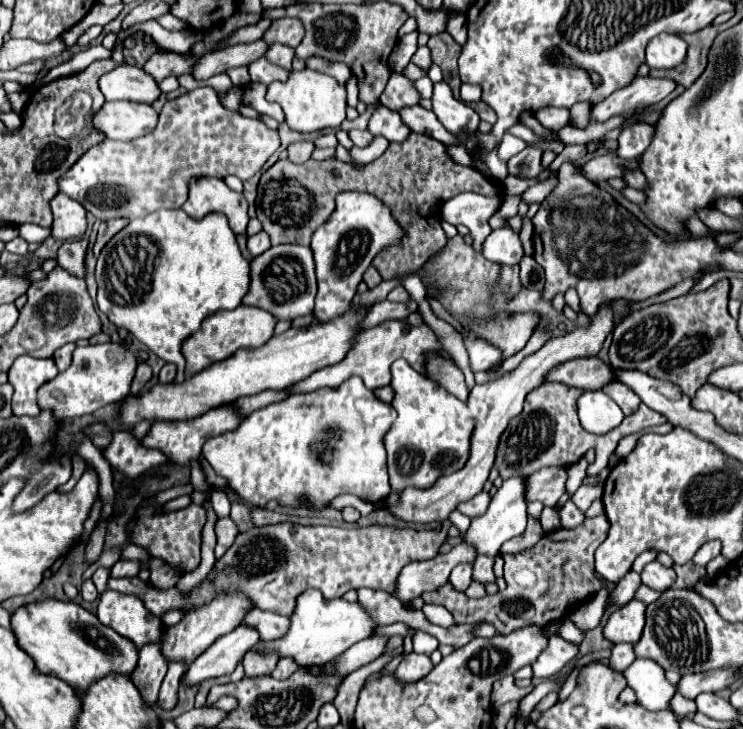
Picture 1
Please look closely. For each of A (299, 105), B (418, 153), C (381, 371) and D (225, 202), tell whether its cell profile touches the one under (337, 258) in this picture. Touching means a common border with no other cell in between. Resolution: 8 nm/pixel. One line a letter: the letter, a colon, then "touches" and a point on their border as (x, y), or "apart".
A: apart
B: touches (381, 203)
C: apart
D: apart

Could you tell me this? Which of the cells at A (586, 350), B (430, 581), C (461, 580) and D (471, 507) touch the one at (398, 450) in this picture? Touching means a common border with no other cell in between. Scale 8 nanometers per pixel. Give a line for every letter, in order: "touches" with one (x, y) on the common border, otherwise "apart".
A: touches (458, 469)
B: apart
C: apart
D: apart

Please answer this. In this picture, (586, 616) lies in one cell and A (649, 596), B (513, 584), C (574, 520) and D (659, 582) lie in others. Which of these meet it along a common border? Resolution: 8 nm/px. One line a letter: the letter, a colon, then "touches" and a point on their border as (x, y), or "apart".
A: apart
B: touches (597, 593)
C: apart
D: apart

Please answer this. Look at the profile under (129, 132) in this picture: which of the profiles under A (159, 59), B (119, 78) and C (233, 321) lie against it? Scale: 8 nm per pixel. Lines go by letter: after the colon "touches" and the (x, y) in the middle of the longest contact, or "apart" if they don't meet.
A: apart
B: touches (129, 100)
C: apart

